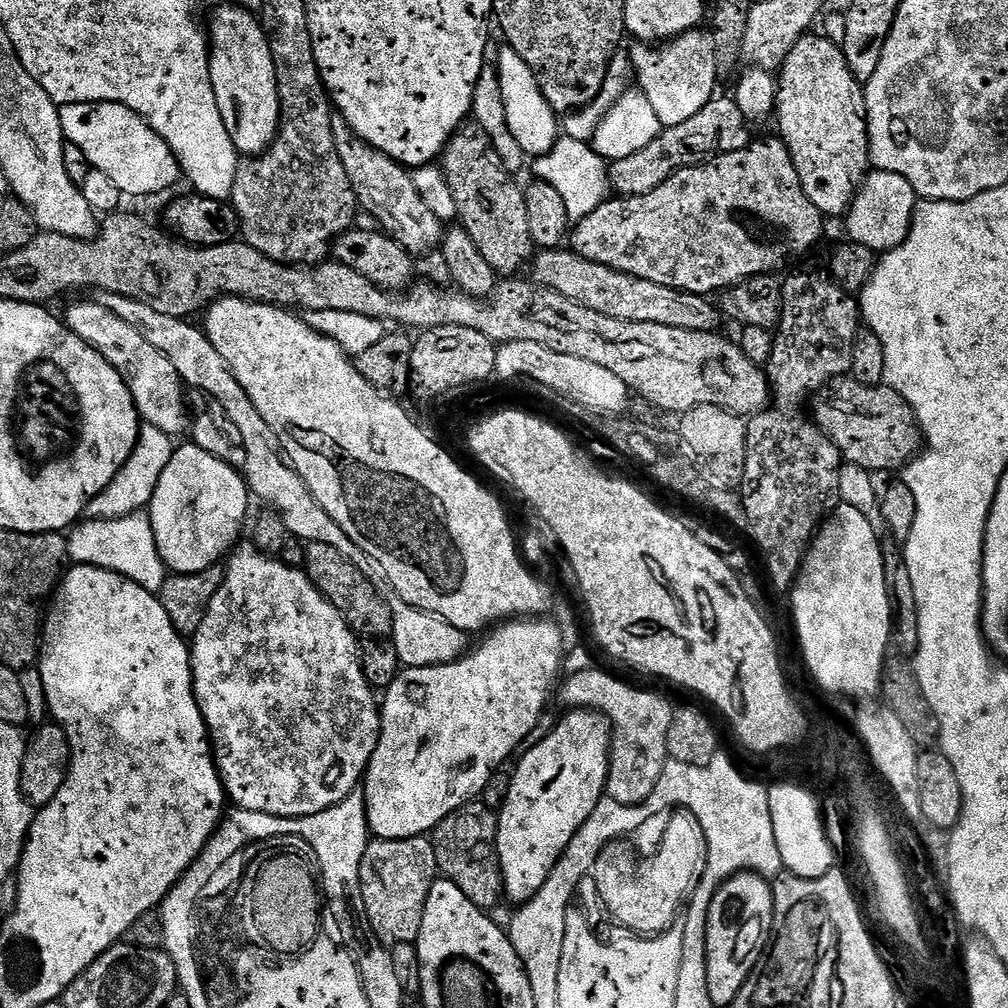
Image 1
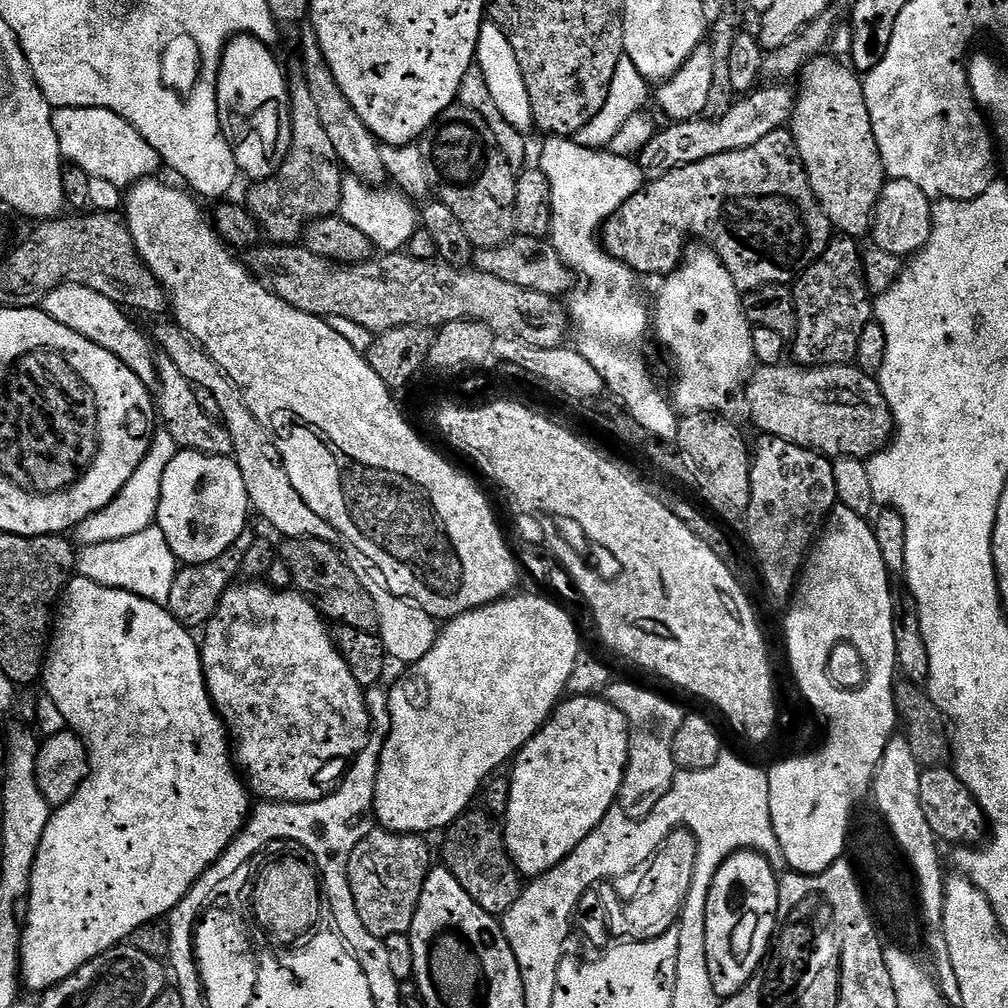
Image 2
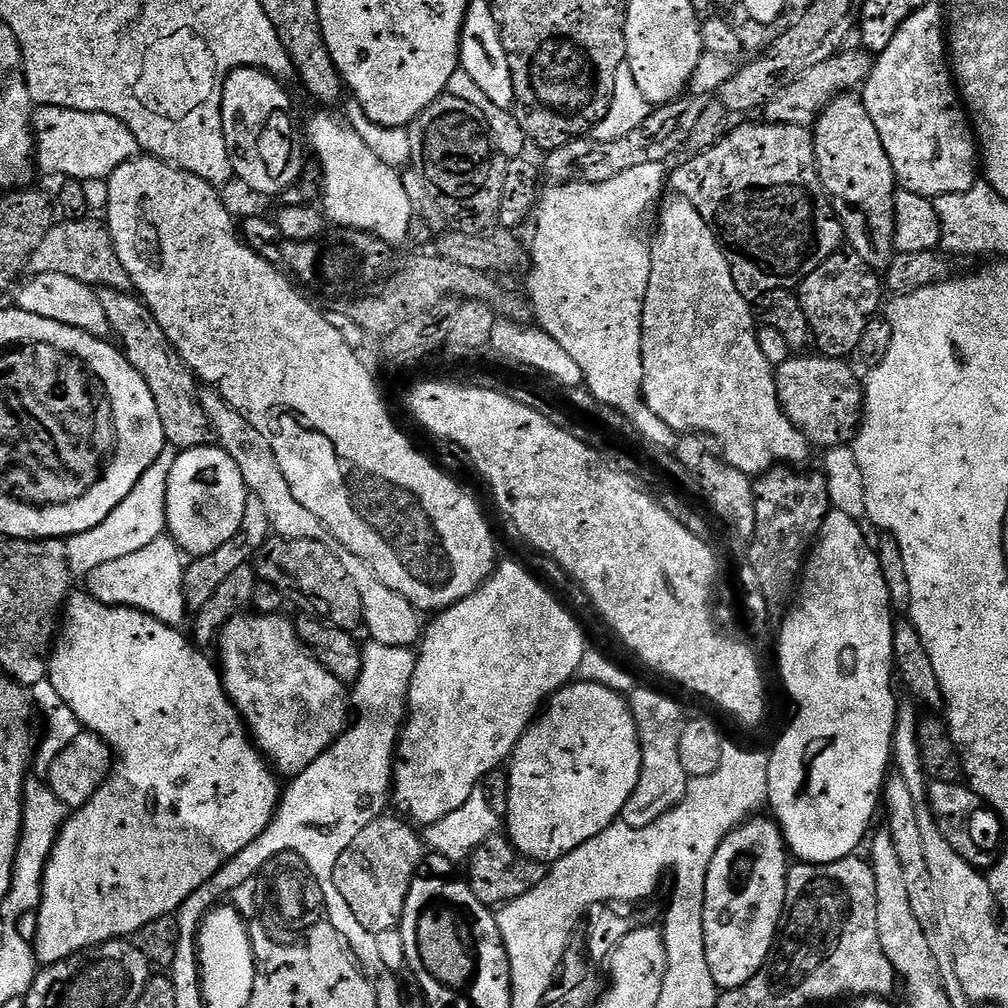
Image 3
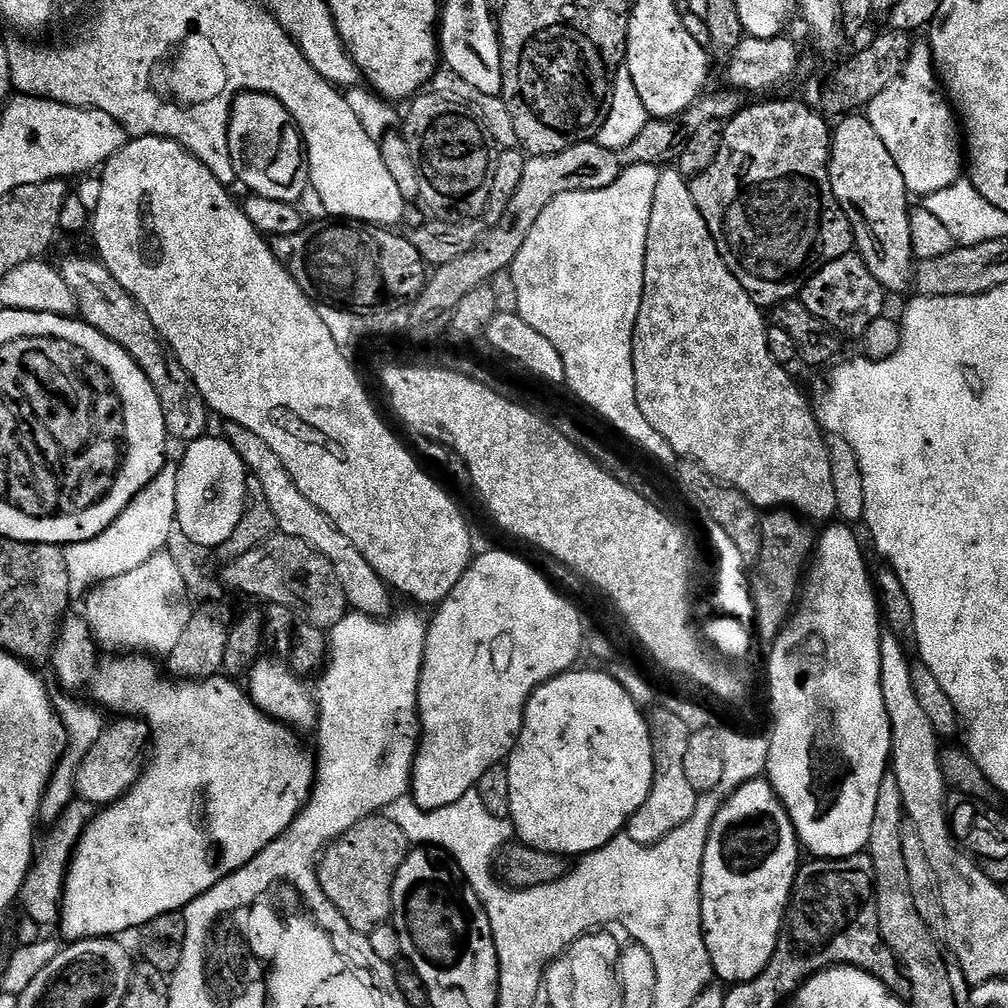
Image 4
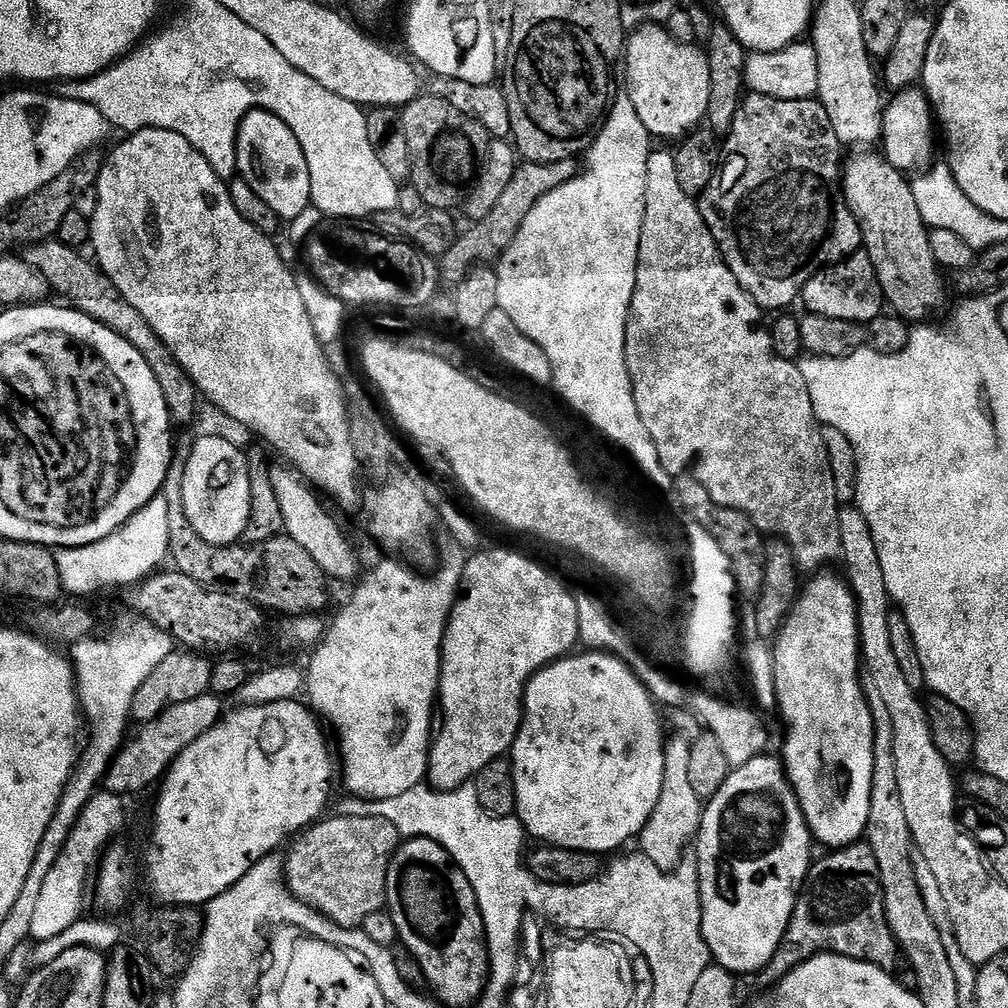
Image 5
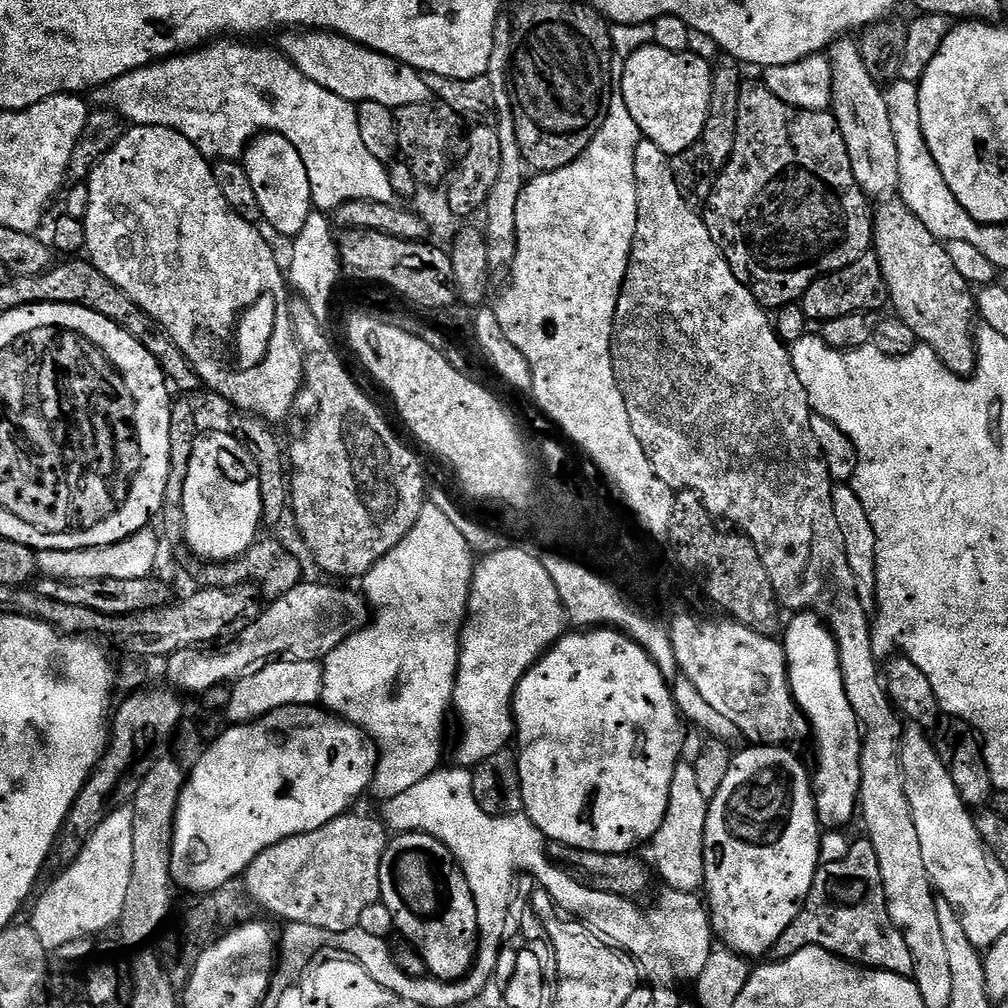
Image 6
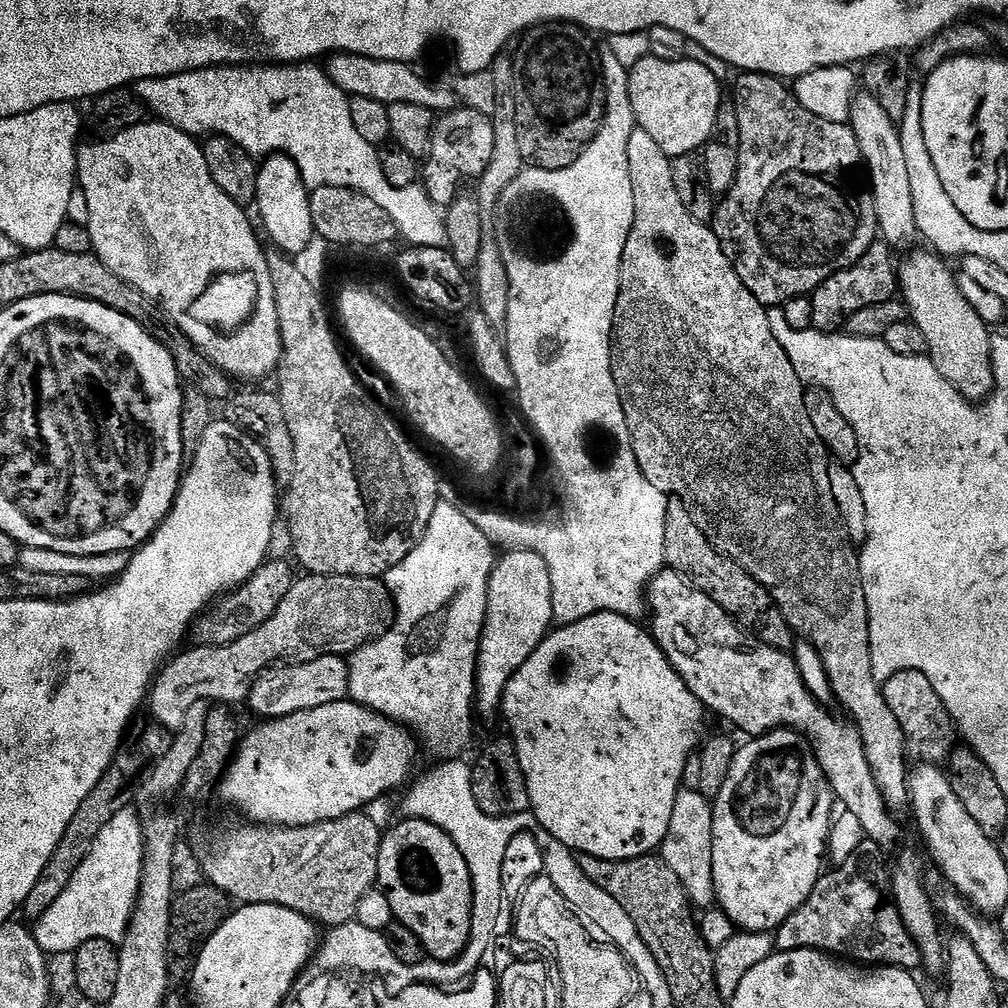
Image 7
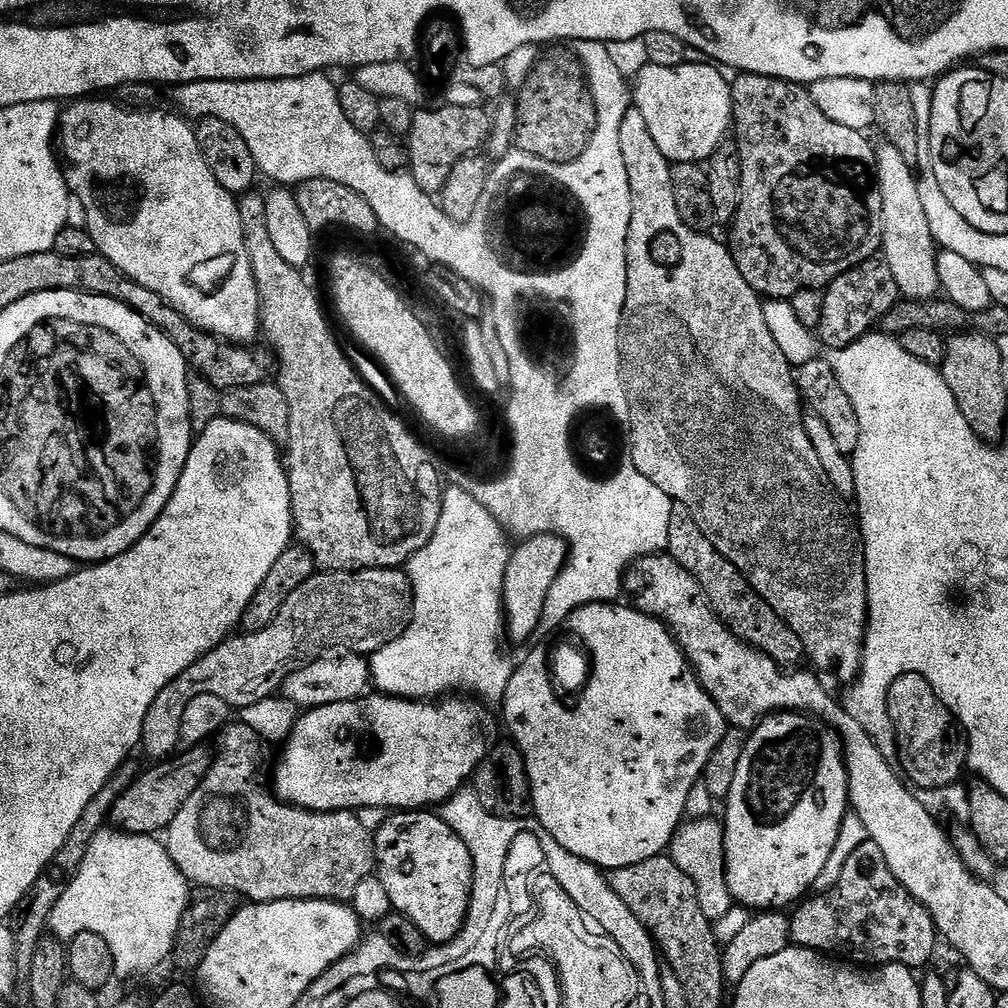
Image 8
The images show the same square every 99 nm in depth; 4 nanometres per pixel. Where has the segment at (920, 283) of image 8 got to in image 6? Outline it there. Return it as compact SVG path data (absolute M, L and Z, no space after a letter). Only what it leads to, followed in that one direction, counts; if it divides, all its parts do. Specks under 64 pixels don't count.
M841 38L827 49L829 63L832 64L832 106L831 113L835 116L842 130L842 138L846 142L846 150L850 154L850 166L854 170L854 178L864 195L873 201L880 202L885 198L897 195L898 182L898 145L894 142L894 126L890 126L890 114L886 106L886 98L881 85L866 70L866 62L862 62L860 45L855 39Z

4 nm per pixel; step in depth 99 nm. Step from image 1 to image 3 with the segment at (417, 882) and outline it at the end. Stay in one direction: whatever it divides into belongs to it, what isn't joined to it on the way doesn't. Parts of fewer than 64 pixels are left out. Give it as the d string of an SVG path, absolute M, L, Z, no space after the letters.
M379 816L350 842L350 846L346 846L346 850L342 850L330 881L346 906L350 906L354 918L373 934L399 928L406 894L426 860L426 845L421 833L411 823L393 816Z

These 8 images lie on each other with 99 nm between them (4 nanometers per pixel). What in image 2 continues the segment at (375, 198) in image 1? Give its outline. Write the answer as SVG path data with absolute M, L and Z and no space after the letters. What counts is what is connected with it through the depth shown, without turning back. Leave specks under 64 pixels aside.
M304 26L300 32L300 56L302 58L301 73L313 95L313 101L317 104L318 118L333 143L336 158L343 169L363 181L369 186L380 186L387 181L385 166L382 163L381 145L368 127L362 122L357 111L350 106L349 100L342 93L341 87L334 79L333 71L322 54L321 44L317 40L317 34L310 26Z

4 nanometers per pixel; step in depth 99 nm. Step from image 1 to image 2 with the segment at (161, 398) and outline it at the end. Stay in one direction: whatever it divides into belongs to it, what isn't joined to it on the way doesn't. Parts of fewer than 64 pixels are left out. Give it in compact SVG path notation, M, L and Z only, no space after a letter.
M60 284L44 296L42 310L54 318L54 322L62 322L62 326L74 330L74 334L82 334L82 338L94 342L94 346L102 346L102 350L110 350L114 358L122 358L122 362L126 362L126 366L130 366L144 384L152 386L157 383L157 357L152 354L143 334L132 325L133 317L120 305L110 302L106 294L98 294L98 290L77 284Z

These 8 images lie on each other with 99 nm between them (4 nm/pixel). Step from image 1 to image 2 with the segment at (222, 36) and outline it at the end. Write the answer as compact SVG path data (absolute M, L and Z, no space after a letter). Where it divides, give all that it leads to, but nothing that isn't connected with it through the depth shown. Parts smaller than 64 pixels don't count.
M233 36L220 59L216 101L220 107L220 125L226 142L236 159L236 167L249 176L249 181L268 180L282 166L292 141L292 106L288 103L289 77L284 77L273 49L253 36Z

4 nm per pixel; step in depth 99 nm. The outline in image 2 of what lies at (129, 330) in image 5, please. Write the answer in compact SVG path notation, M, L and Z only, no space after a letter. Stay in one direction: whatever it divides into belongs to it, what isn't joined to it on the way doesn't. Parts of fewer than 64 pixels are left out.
M165 355L156 359L156 405L164 430L171 434L177 447L185 451L202 452L207 456L231 457L233 439L224 426L211 416L200 404L195 385L192 385L182 370L175 366L174 360Z

